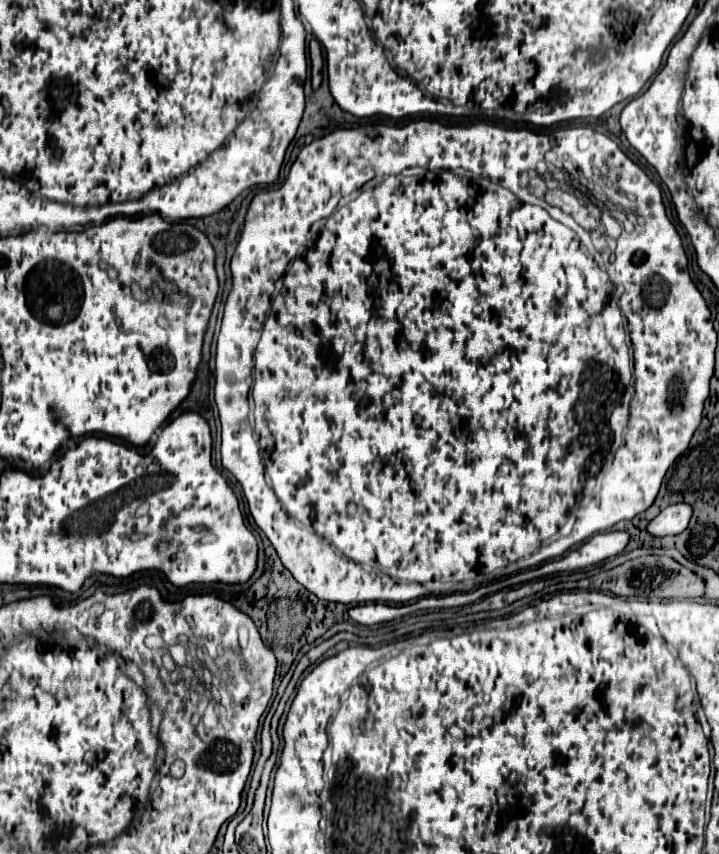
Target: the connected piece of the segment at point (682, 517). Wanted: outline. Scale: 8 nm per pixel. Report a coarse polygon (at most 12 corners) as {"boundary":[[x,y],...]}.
{"boundary":[[673,504],[647,524],[647,534],[681,534],[691,506]]}

